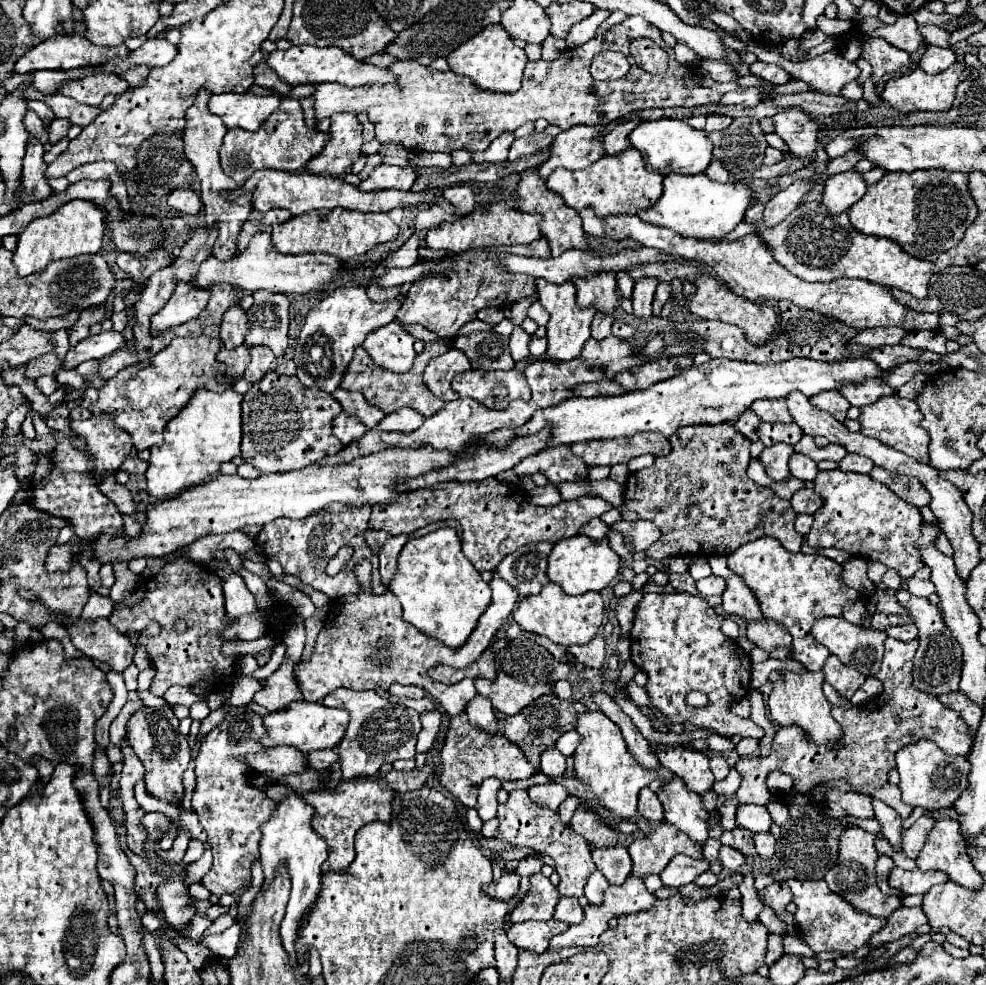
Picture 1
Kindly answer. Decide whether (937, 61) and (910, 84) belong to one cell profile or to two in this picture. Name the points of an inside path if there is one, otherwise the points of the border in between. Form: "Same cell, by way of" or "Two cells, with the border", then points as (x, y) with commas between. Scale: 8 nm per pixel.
Two cells, with the border (918, 66), (925, 73), (938, 75), (945, 71), (945, 69), (952, 67), (958, 58)

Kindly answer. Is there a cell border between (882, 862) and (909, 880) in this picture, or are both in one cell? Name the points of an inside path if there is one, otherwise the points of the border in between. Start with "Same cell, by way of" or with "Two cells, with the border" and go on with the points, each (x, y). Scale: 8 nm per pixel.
Two cells, with the border (896, 866), (891, 871), (888, 882), (893, 889), (899, 890), (901, 895)

